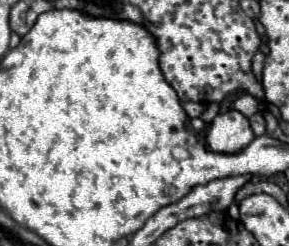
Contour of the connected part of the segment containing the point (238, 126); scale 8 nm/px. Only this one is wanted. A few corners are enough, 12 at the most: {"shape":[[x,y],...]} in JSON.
{"shape":[[219,113],[207,151],[239,153],[253,141],[247,117]]}

